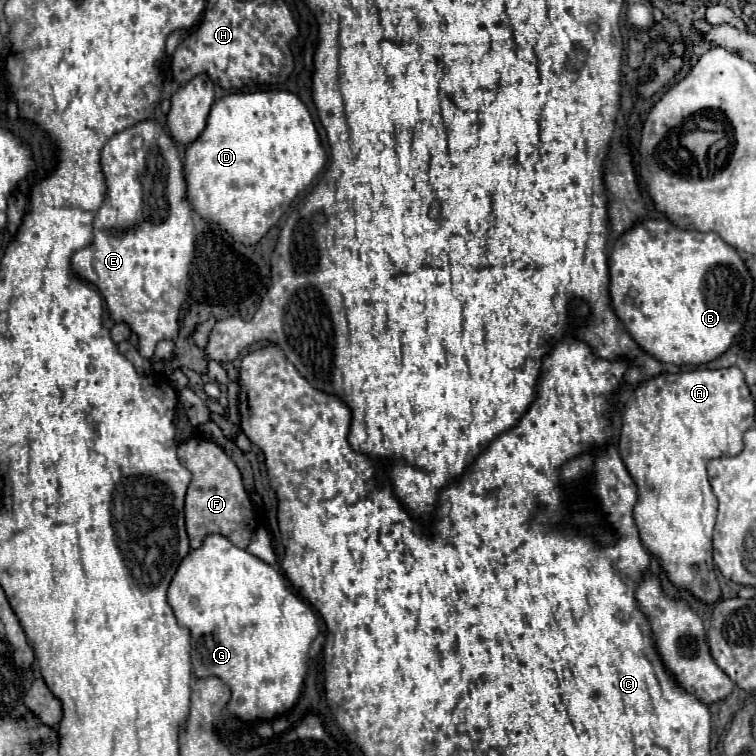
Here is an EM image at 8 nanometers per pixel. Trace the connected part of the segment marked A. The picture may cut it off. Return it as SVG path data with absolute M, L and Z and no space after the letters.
M702 368L682 374L658 374L636 386L624 404L618 452L638 486L634 520L640 530L640 540L650 554L658 556L662 570L676 586L688 588L704 602L720 598L712 562L712 530L716 524L718 500L710 488L706 464L710 458L720 458L726 452L740 454L744 448L742 436L750 426L754 426L754 400L738 368Z

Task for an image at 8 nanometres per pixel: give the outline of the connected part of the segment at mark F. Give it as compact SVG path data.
M190 438L178 448L178 458L184 468L192 472L192 482L186 492L186 530L190 538L190 548L200 548L206 536L222 534L238 548L250 544L250 536L256 530L256 516L252 502L244 490L238 466L226 456L226 452L208 438Z

